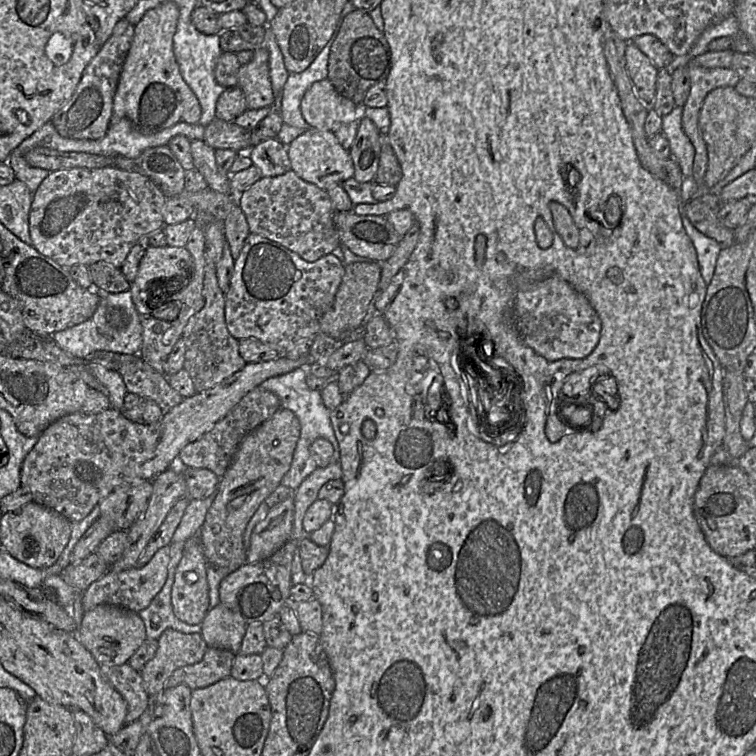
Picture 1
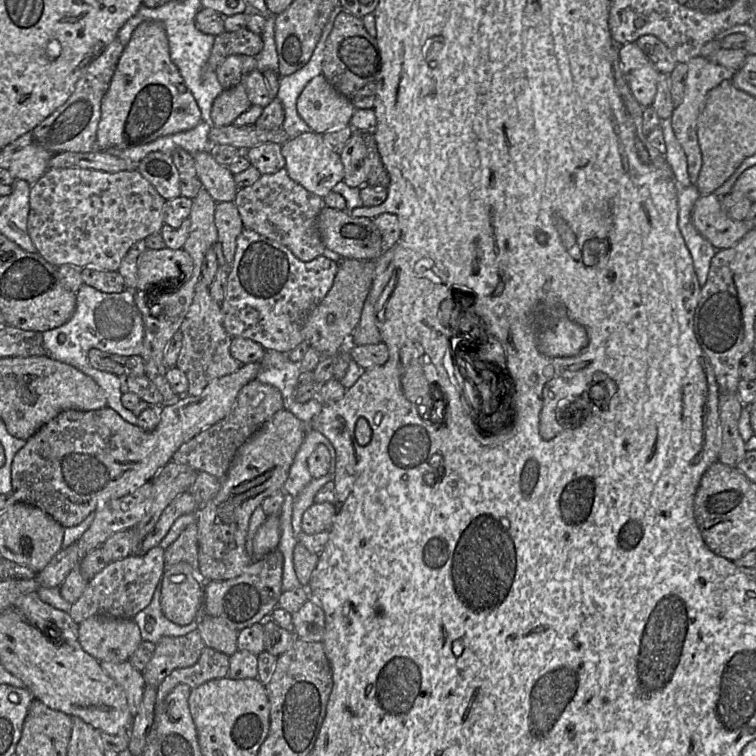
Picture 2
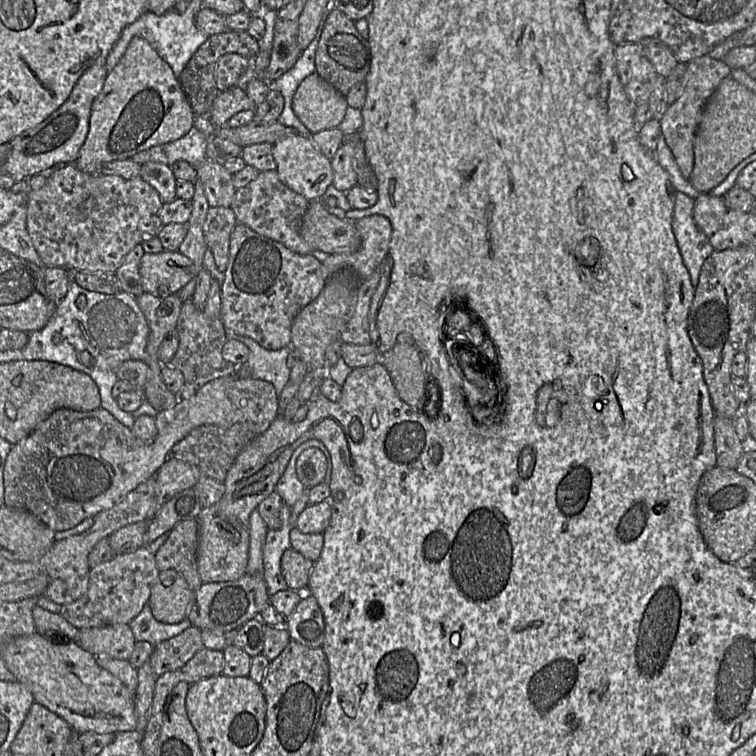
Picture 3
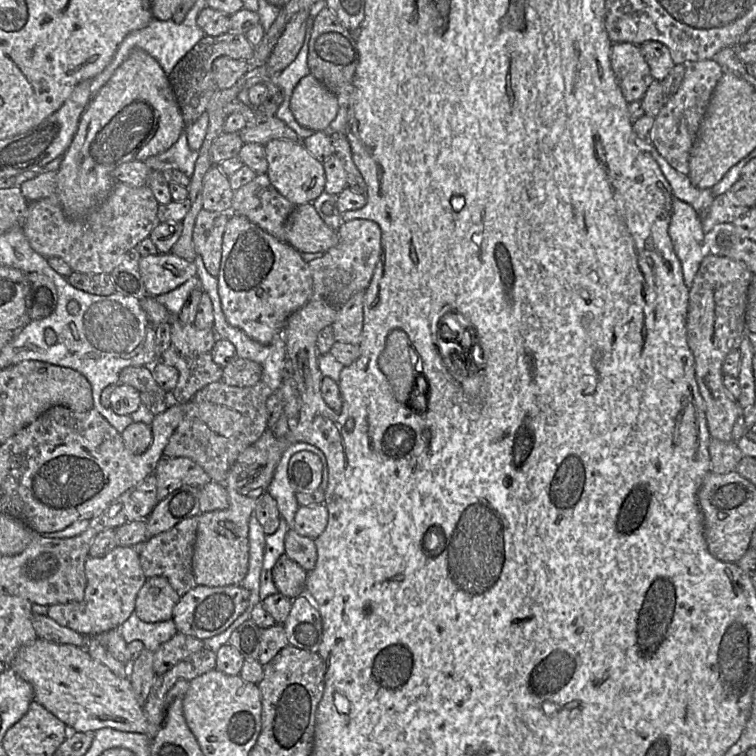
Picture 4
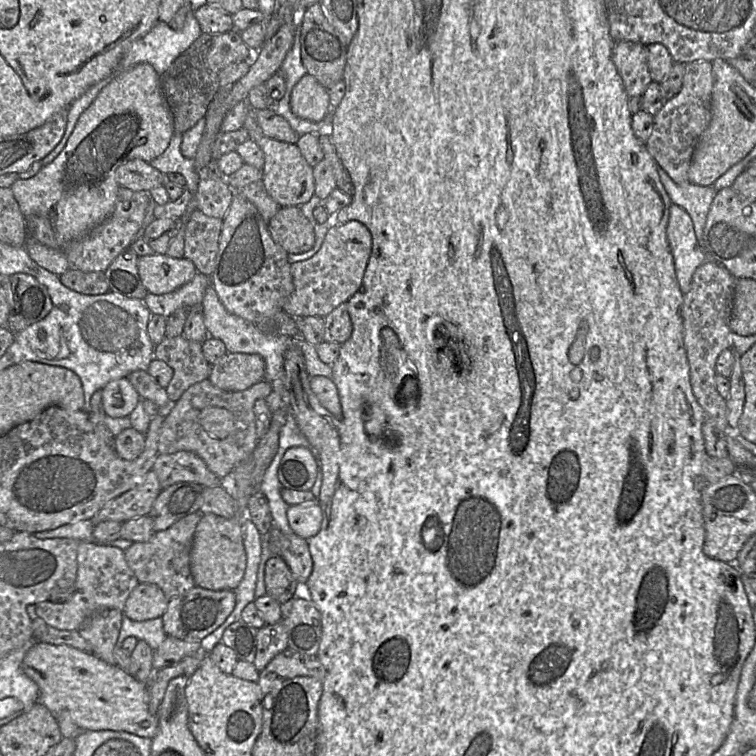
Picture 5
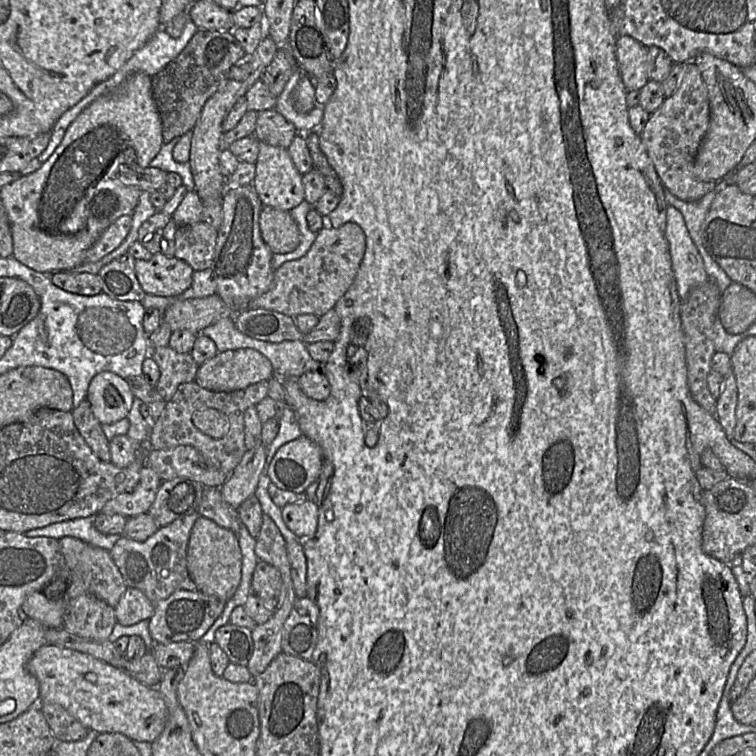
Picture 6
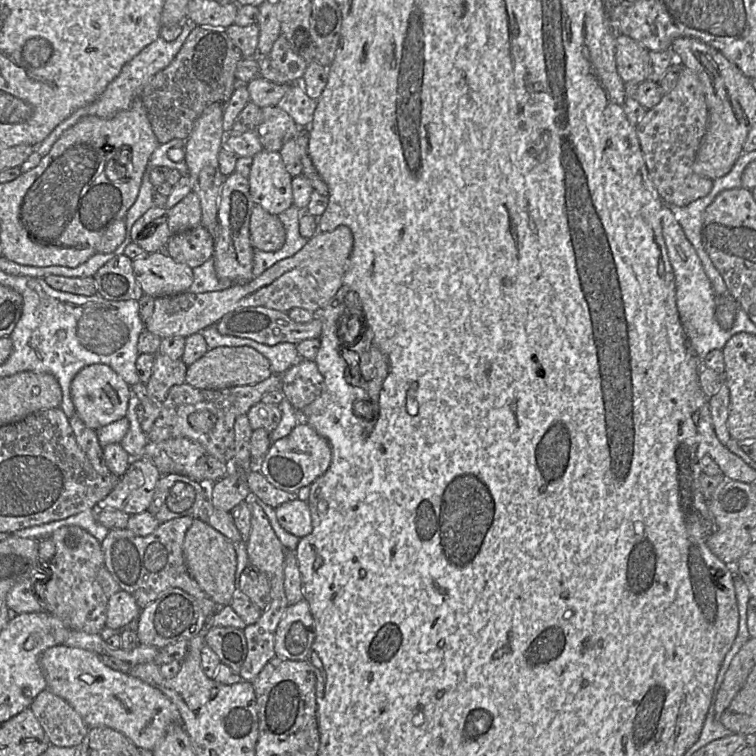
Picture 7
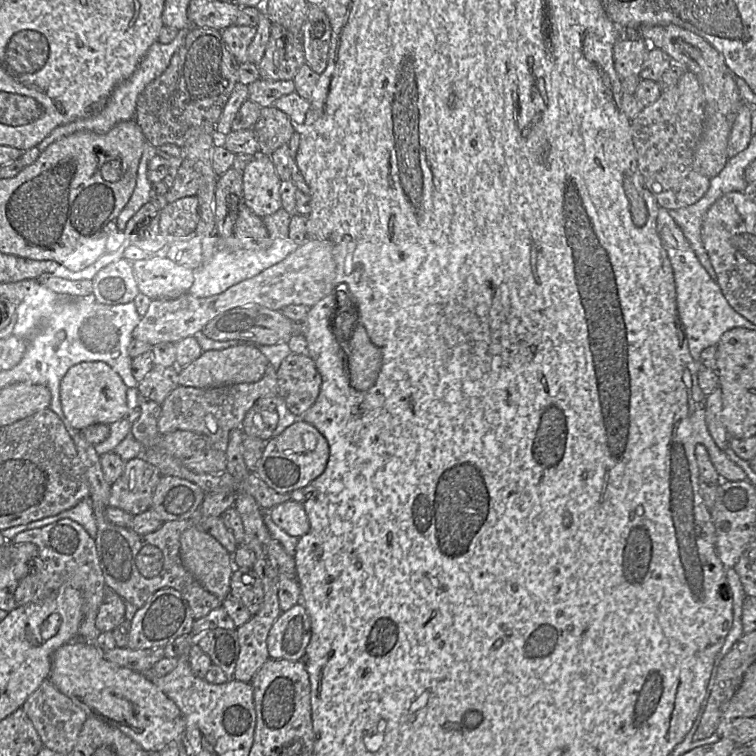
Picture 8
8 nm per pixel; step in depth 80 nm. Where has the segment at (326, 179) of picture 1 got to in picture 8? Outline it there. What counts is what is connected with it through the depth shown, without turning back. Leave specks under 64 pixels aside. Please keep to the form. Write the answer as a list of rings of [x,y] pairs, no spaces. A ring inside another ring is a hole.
[[[257,155],[243,171],[243,196],[246,207],[260,217],[282,209],[281,179],[270,156]]]

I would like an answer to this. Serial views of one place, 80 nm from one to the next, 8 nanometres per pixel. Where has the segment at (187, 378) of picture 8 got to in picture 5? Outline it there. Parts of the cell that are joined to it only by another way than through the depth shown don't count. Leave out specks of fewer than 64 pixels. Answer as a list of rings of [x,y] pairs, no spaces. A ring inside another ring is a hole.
[[[227,353],[211,364],[208,380],[226,391],[243,391],[265,378],[265,361],[258,354]]]

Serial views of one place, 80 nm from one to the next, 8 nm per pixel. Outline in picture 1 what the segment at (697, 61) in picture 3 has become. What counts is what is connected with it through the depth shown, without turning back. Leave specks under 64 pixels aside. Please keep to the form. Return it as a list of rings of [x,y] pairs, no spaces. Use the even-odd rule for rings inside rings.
[[[691,61],[687,68],[690,91],[685,104],[682,106],[681,123],[684,133],[695,150],[691,177],[701,186],[708,161],[706,144],[698,126],[702,103],[711,90],[724,86],[735,87],[740,77],[731,67],[704,68]]]

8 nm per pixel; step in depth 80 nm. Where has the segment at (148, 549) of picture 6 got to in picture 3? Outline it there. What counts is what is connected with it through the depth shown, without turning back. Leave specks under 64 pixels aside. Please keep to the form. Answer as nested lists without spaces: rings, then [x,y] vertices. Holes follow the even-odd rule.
[[[189,519],[176,524],[167,540],[155,553],[160,572],[173,569],[185,579],[188,587],[196,592],[202,581],[197,571],[198,523]]]

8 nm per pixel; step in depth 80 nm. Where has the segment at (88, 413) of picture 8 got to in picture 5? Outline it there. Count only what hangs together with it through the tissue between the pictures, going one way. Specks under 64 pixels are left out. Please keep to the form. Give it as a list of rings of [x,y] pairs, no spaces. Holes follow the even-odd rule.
[[[127,378],[112,380],[102,388],[102,407],[112,418],[128,417],[140,396]]]

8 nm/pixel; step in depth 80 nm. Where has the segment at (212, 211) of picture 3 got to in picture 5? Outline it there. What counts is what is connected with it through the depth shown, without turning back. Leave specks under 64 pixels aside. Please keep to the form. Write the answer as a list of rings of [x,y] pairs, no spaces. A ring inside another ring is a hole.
[[[196,209],[184,227],[184,258],[193,262],[197,272],[208,277],[216,267],[223,219],[209,217]]]

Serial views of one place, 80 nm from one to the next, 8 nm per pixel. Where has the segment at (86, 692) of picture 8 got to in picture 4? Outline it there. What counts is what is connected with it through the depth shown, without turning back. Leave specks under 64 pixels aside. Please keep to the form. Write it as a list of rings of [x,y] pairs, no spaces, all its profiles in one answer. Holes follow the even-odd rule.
[[[37,638],[22,647],[8,667],[32,686],[34,701],[65,723],[70,731],[93,734],[97,730],[111,728],[122,732],[147,734],[148,721],[130,679],[116,676],[109,668],[94,660],[83,647],[57,644]]]

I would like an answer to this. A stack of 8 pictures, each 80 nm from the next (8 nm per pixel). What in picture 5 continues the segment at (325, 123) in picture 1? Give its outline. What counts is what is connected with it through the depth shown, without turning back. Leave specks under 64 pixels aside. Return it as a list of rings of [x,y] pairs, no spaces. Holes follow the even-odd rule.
[[[307,73],[292,89],[290,108],[297,117],[313,122],[319,122],[332,113],[327,88]]]

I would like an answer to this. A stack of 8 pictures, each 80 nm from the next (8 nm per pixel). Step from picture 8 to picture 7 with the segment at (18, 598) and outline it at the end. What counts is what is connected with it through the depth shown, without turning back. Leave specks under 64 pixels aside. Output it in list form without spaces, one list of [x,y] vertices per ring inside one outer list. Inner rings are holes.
[[[78,526],[61,527],[49,539],[55,547],[55,555],[50,561],[51,577],[45,584],[34,585],[34,591],[40,603],[47,612],[60,619],[70,631],[100,635],[106,628],[108,605],[108,598],[97,581],[97,573],[104,566],[104,556],[100,542]]]

